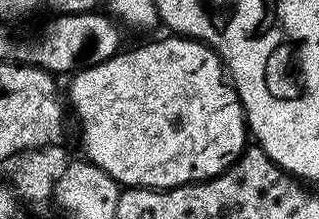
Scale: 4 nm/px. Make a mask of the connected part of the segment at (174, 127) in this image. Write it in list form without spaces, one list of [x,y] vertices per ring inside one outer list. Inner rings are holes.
[[[177,35],[165,36],[160,38],[159,41],[150,41],[147,45],[138,45],[135,49],[123,48],[112,59],[108,59],[104,63],[79,68],[69,78],[71,81],[70,93],[68,89],[68,105],[73,116],[74,113],[78,116],[78,125],[82,128],[82,149],[86,152],[84,154],[85,160],[98,168],[102,168],[111,179],[117,181],[119,186],[122,187],[175,189],[181,185],[190,185],[193,181],[207,181],[216,175],[220,175],[228,167],[235,165],[238,156],[248,145],[246,113],[242,110],[242,100],[238,98],[238,92],[230,84],[226,69],[217,53],[213,49],[209,49],[203,41],[194,41],[190,37],[179,37]]]

